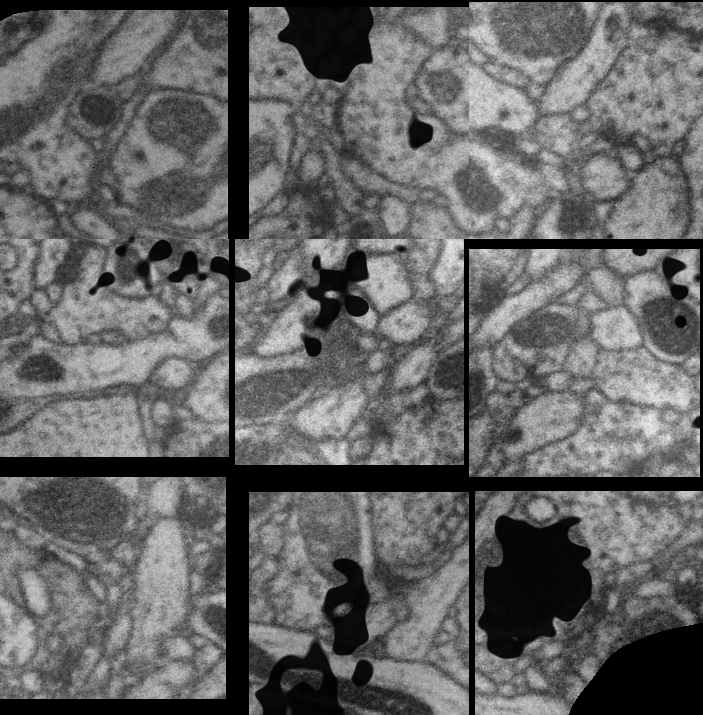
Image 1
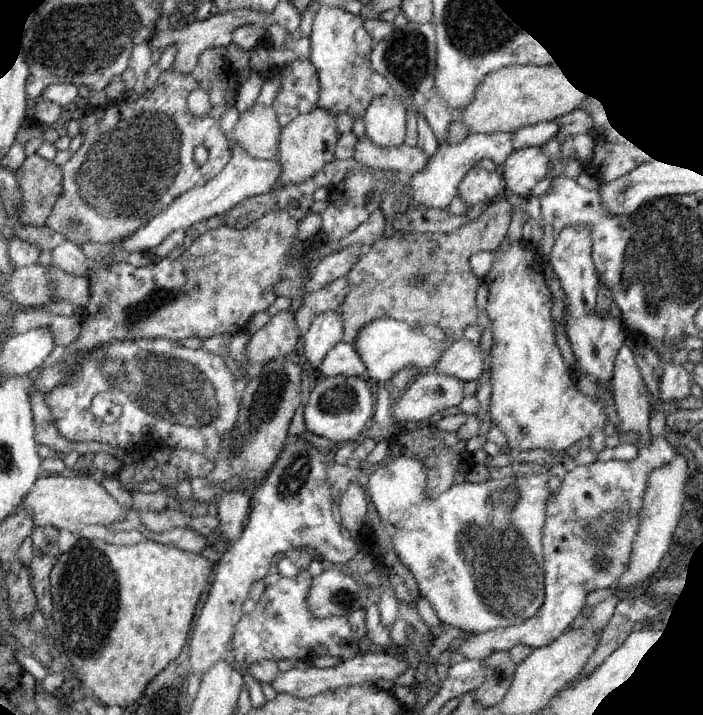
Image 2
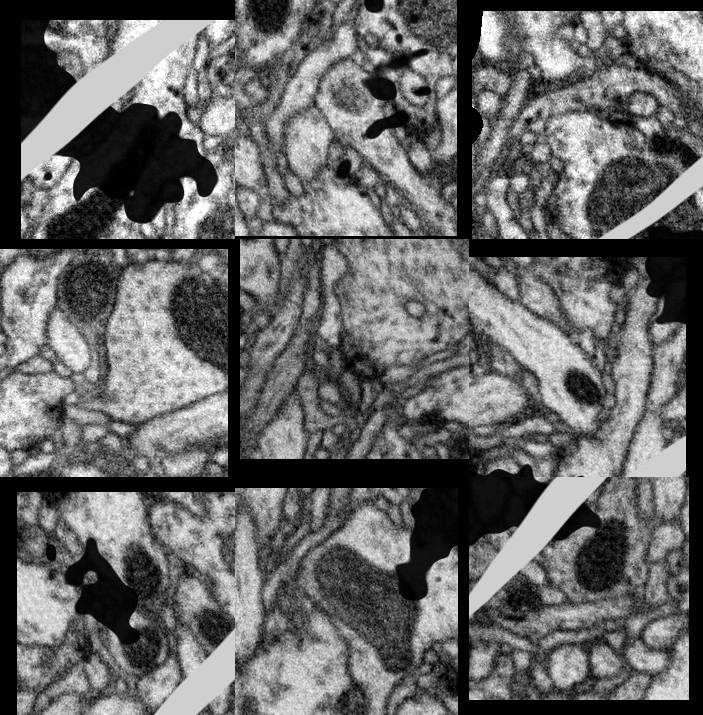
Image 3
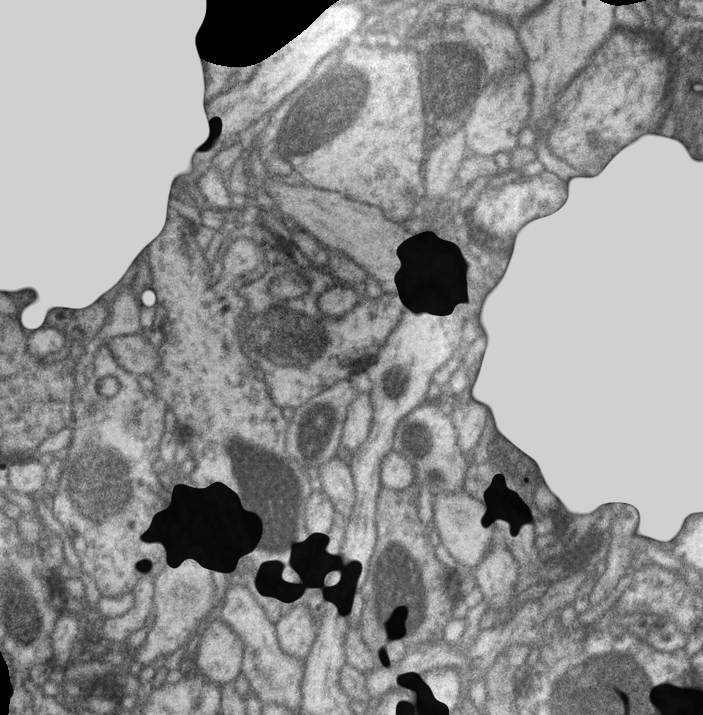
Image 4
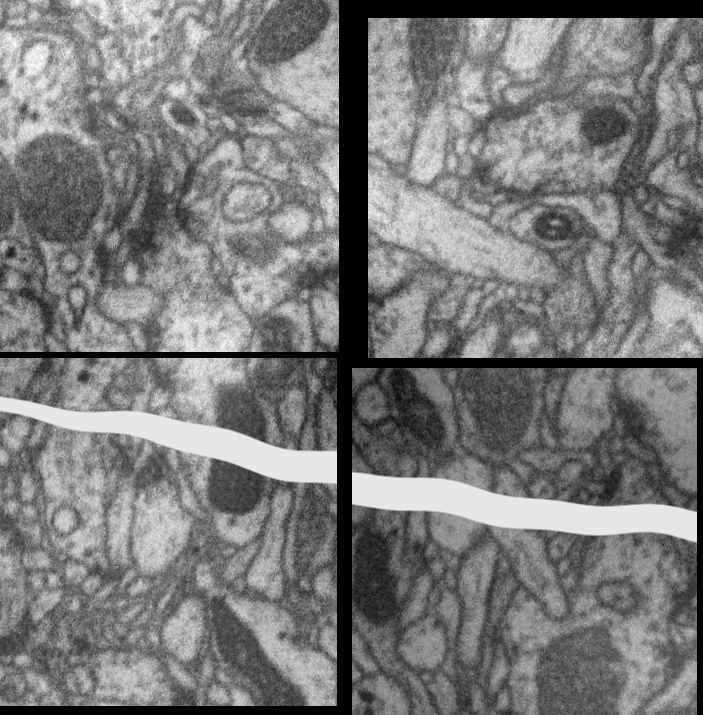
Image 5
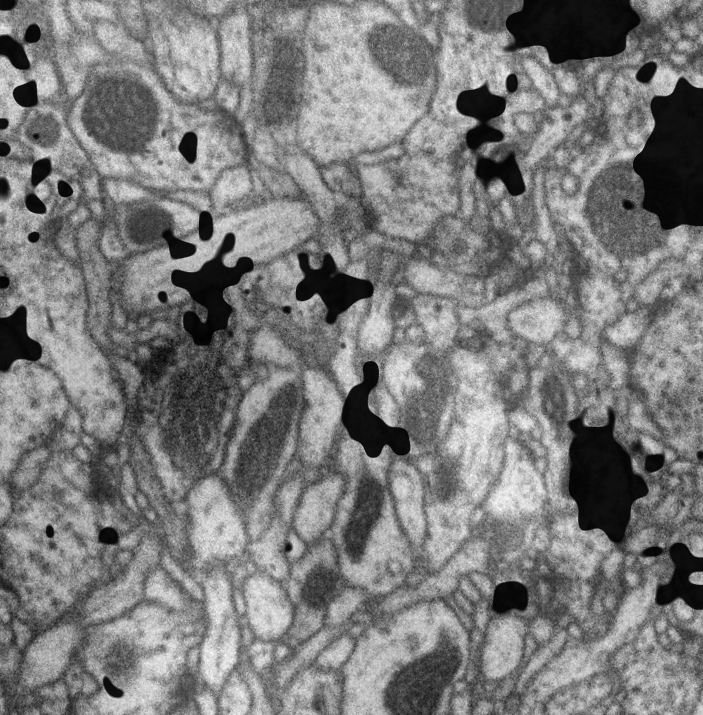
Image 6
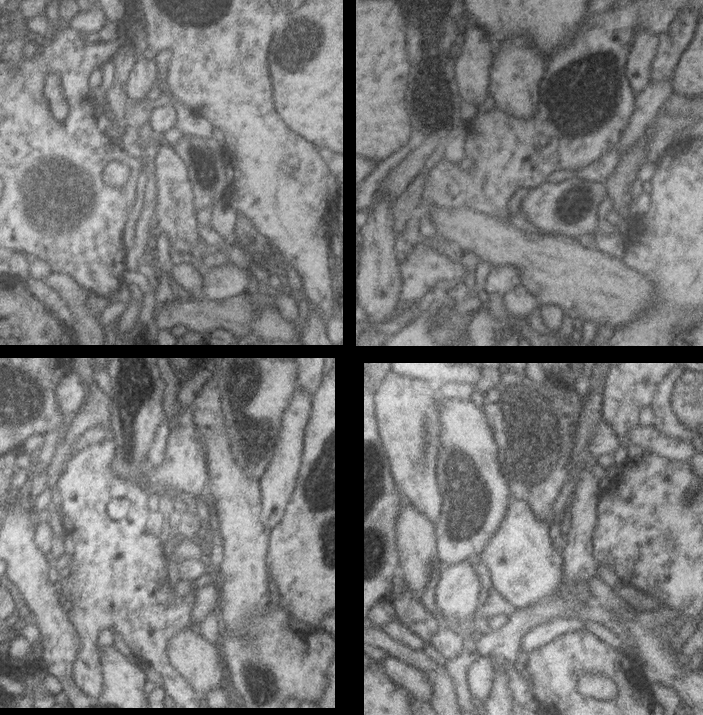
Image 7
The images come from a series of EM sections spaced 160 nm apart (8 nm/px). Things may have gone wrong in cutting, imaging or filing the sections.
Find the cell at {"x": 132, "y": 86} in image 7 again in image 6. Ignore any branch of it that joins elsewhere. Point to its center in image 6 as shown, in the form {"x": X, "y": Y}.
{"x": 542, "y": 81}

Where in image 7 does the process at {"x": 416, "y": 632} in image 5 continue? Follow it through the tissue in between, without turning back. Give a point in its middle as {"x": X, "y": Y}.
{"x": 458, "y": 593}

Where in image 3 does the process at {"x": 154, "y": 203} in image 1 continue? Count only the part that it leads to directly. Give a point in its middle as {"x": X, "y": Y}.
{"x": 387, "y": 593}

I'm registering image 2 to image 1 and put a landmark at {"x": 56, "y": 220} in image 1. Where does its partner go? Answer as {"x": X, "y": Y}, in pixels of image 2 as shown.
{"x": 391, "y": 686}

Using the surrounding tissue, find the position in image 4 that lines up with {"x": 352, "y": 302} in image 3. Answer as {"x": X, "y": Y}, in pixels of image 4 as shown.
{"x": 660, "y": 122}

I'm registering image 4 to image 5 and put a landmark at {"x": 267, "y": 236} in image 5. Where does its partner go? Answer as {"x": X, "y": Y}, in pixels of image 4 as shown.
{"x": 296, "y": 329}

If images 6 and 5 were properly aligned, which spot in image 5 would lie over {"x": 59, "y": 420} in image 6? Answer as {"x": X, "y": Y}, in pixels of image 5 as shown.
{"x": 638, "y": 420}

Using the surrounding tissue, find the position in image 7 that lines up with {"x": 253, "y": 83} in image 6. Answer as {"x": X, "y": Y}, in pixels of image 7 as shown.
{"x": 453, "y": 71}

